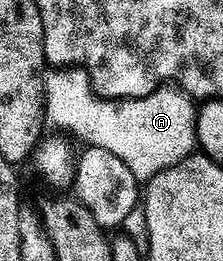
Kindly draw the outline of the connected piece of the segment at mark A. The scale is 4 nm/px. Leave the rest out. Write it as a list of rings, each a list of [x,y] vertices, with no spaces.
[[[79,68],[48,69],[44,73],[44,114],[47,122],[54,123],[58,126],[55,128],[63,129],[69,136],[77,135],[82,141],[81,144],[110,149],[114,157],[126,161],[126,169],[130,169],[130,173],[134,173],[138,181],[147,181],[162,169],[182,161],[197,150],[197,110],[197,104],[192,96],[185,95],[172,85],[161,86],[150,94],[143,95],[141,99],[102,99],[92,90],[88,75]]]

